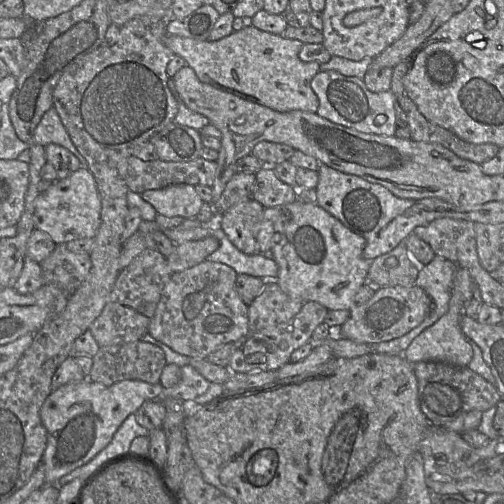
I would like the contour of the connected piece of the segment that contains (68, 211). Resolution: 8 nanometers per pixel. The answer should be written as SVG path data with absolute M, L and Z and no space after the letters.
M82 166L66 179L53 182L35 201L35 229L49 234L56 245L77 239L94 238L100 225L101 200L92 173Z

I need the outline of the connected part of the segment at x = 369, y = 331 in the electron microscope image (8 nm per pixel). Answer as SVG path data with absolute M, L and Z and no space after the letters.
M419 286L376 288L373 296L350 309L350 316L335 335L357 343L378 344L401 337L422 323L432 311L432 300Z

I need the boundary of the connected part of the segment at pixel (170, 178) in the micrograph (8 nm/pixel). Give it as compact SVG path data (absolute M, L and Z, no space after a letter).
M129 156L117 165L119 176L129 190L142 194L144 191L159 189L176 183L211 187L214 183L217 162L198 157L192 161L164 161L155 159L143 161Z

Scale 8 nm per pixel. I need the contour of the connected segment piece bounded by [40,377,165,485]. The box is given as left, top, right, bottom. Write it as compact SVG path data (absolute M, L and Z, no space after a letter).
M87 377L53 391L40 409L40 418L47 431L47 445L42 456L46 485L54 485L64 475L86 464L104 449L130 415L149 400L161 399L165 390L160 383L123 380L106 386Z

